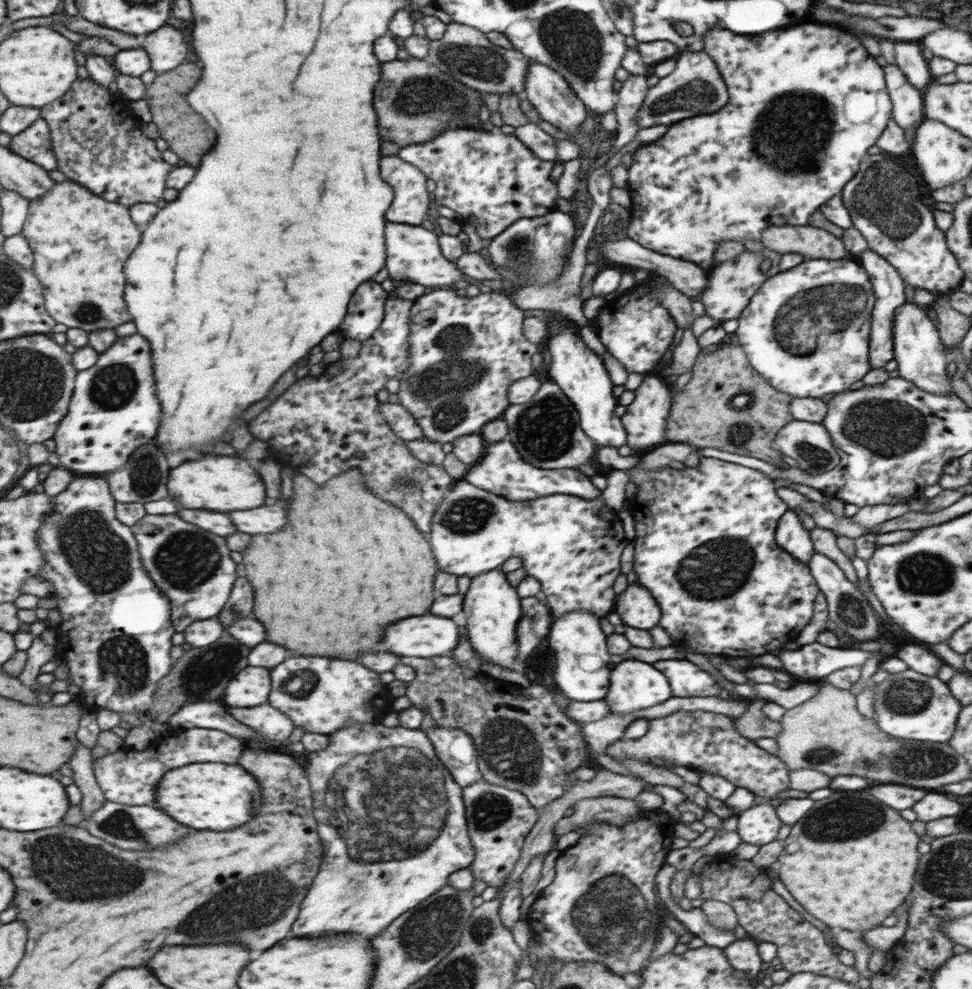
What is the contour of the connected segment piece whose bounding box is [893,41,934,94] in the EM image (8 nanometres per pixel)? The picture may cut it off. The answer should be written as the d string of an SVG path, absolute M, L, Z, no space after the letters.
M895 41L893 43L896 68L899 68L899 71L914 90L923 94L934 78L929 73L926 60L922 57L921 48L916 42Z

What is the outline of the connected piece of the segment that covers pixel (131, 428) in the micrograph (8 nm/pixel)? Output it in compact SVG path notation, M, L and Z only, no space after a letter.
M135 334L129 338L119 338L109 350L100 353L97 364L87 370L80 370L76 377L74 396L67 416L59 423L55 433L55 452L60 466L74 471L78 476L104 476L113 470L121 470L135 450L151 442L161 425L162 402L155 394L155 378L151 366L151 344Z

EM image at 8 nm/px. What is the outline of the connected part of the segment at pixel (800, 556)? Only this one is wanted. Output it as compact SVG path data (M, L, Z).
M787 510L787 513L782 515L774 538L778 546L795 561L805 565L810 562L813 555L811 538L809 538L809 532L801 526L801 520L795 512Z

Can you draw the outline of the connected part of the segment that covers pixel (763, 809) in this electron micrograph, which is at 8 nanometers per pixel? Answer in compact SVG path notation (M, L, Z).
M769 804L751 806L736 817L736 831L741 842L755 844L758 847L775 840L779 826L781 826L775 810Z

